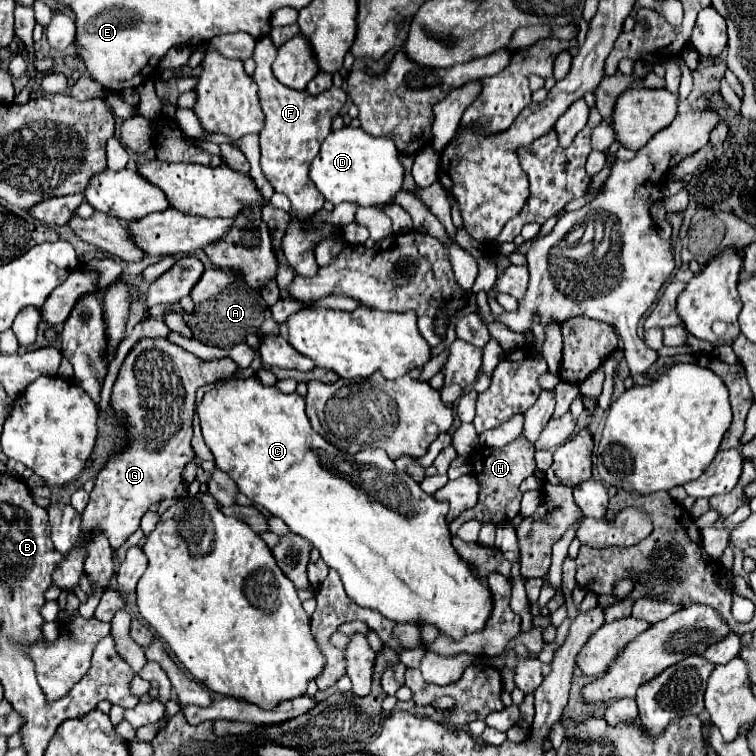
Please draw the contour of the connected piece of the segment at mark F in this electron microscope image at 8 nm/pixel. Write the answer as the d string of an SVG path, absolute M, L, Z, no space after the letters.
M263 36L263 40L257 40L253 60L257 64L255 68L255 82L259 86L259 102L265 112L265 128L261 130L261 168L269 184L275 188L275 192L285 194L291 200L291 222L285 232L283 240L283 250L289 260L289 264L295 268L297 274L301 276L313 276L317 272L317 262L313 254L313 246L337 232L333 226L313 224L311 217L323 208L323 194L311 184L309 178L309 168L313 158L319 154L319 148L323 140L331 134L331 122L335 116L339 116L341 106L347 100L347 94L343 88L331 86L327 92L311 96L305 90L293 90L283 86L275 76L273 76L273 62L277 56L277 46L269 36Z

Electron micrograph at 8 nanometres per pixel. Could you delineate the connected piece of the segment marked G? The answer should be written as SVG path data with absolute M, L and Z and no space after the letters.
M141 338L131 348L111 392L113 426L125 428L127 444L97 474L89 504L81 514L85 536L101 528L111 548L117 550L139 528L139 520L151 504L173 500L187 492L183 470L195 458L191 448L195 392L203 384L217 378L223 380L235 370L237 364L231 358L205 362L167 338Z

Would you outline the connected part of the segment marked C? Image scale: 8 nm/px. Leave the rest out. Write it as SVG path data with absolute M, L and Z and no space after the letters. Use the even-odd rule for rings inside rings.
M255 358L251 363L253 369L253 375L249 380L225 380L217 390L211 390L203 396L201 404L199 404L199 422L201 422L201 430L203 430L203 438L205 438L205 444L211 448L213 456L215 456L215 464L219 470L227 472L233 482L239 486L239 492L243 492L249 500L253 500L255 504L263 506L265 510L269 510L273 516L279 516L293 534L297 536L303 536L307 538L319 552L321 552L321 558L325 560L325 564L333 570L339 572L343 584L345 584L345 590L347 590L347 596L363 606L363 608L371 608L371 610L377 610L381 612L385 618L393 620L395 624L417 624L417 626L425 626L425 624L431 624L439 630L439 634L445 634L449 636L451 640L461 640L463 636L471 634L471 632L479 632L485 628L485 622L489 620L491 616L491 610L493 610L493 596L491 596L491 590L487 586L487 582L477 574L477 570L467 564L459 552L453 548L451 544L451 532L449 532L449 526L445 522L445 516L447 516L447 510L449 510L449 504L445 500L437 500L433 498L431 494L423 492L419 488L419 484L407 476L407 474L399 474L399 470L395 468L393 460L383 452L383 450L361 450L357 454L349 454L349 452L343 452L343 450L337 450L333 444L329 444L321 434L317 434L313 428L311 428L311 422L307 418L307 412L305 412L305 400L301 396L297 396L295 392L293 394L283 394L279 392L275 386L263 386L259 380L257 380L255 374L263 366L260 358ZM381 472L389 472L389 482L385 482L385 476L379 476Z

